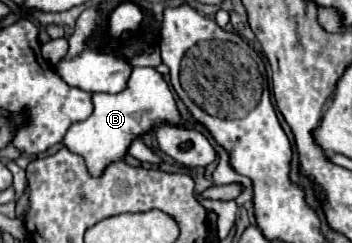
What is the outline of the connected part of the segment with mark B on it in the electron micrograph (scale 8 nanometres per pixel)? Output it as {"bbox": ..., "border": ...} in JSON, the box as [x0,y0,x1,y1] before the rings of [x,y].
{"bbox":[64,68,184,174],"border":[[[134,68],[128,88],[120,94],[94,94],[94,112],[82,120],[72,124],[70,132],[64,136],[64,144],[70,152],[80,154],[86,160],[90,174],[102,174],[102,170],[116,160],[122,160],[132,138],[142,136],[160,122],[180,124],[184,126],[182,116],[176,110],[174,96],[156,68]]]}

